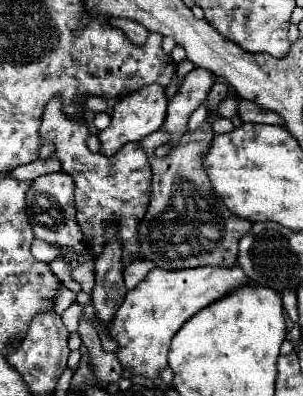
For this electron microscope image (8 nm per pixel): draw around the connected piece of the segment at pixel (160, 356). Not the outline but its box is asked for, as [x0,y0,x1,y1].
[109,266,247,380]

